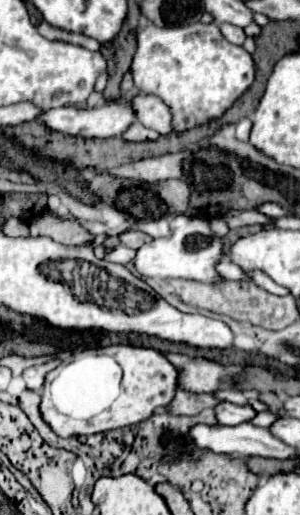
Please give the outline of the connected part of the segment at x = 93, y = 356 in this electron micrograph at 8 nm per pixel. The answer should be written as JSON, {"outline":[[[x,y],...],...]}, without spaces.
{"outline":[[[124,344],[87,347],[46,375],[40,413],[58,437],[94,435],[148,419],[158,407],[170,405],[176,389],[178,369],[156,349]]]}

